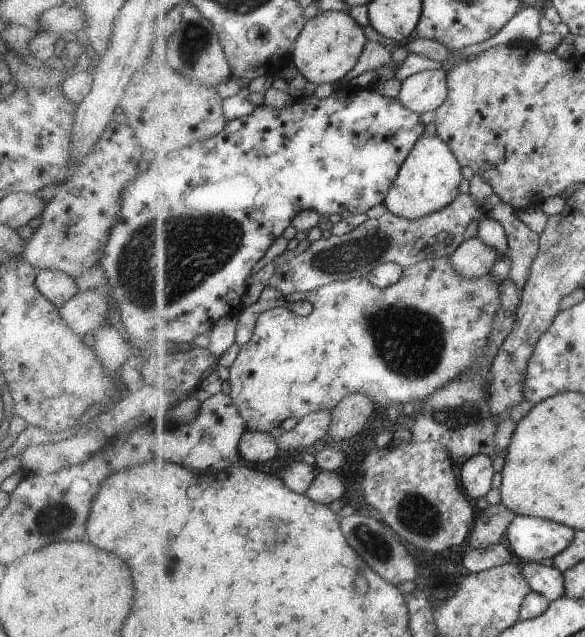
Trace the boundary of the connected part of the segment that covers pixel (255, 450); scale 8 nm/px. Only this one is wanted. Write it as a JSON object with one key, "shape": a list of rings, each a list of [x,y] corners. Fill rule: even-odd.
{"shape":[[[248,430],[243,437],[241,454],[243,460],[250,463],[266,463],[279,455],[279,443],[270,432]]]}

